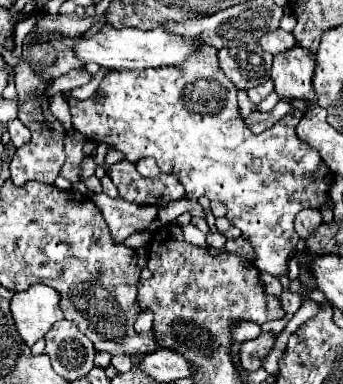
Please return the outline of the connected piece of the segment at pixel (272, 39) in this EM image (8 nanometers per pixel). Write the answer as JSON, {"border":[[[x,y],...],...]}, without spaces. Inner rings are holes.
{"border":[[[277,28],[275,32],[267,32],[265,36],[261,36],[259,46],[261,46],[265,52],[279,54],[279,52],[285,52],[285,50],[293,48],[293,46],[295,46],[295,38],[293,38],[291,32],[285,32],[285,30]]]}

